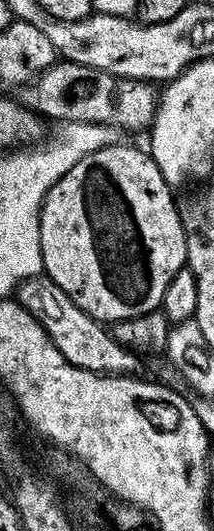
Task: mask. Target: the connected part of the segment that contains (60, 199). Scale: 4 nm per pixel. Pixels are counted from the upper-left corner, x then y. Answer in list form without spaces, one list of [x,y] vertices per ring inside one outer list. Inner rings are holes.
[[[100,148],[92,152],[70,174],[66,174],[50,190],[48,199],[44,202],[44,213],[40,216],[40,237],[42,238],[42,254],[44,255],[44,270],[47,279],[54,281],[62,290],[66,290],[68,297],[80,307],[87,316],[93,316],[105,326],[121,324],[124,320],[142,318],[151,312],[159,312],[163,309],[166,290],[170,290],[170,284],[180,272],[185,271],[188,262],[188,236],[184,232],[184,224],[180,221],[178,200],[175,200],[174,189],[166,182],[162,170],[147,151],[140,148]]]

